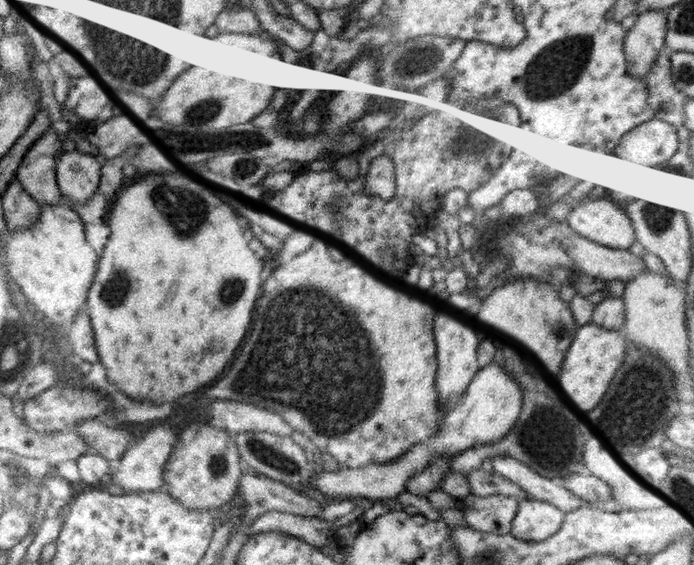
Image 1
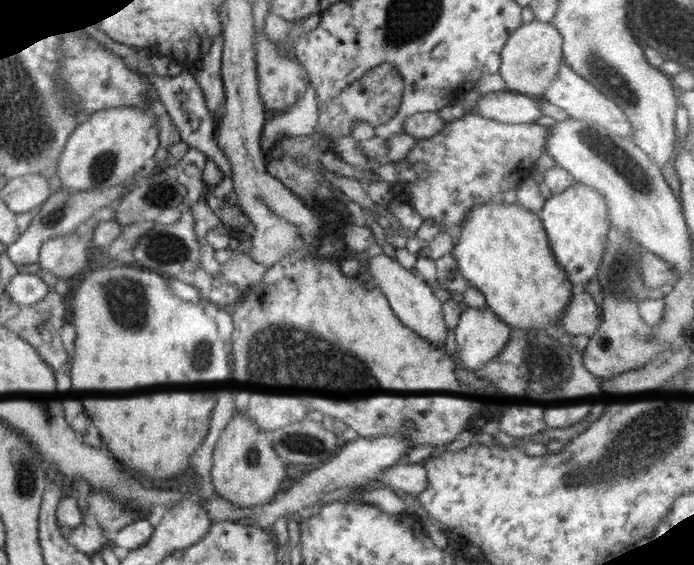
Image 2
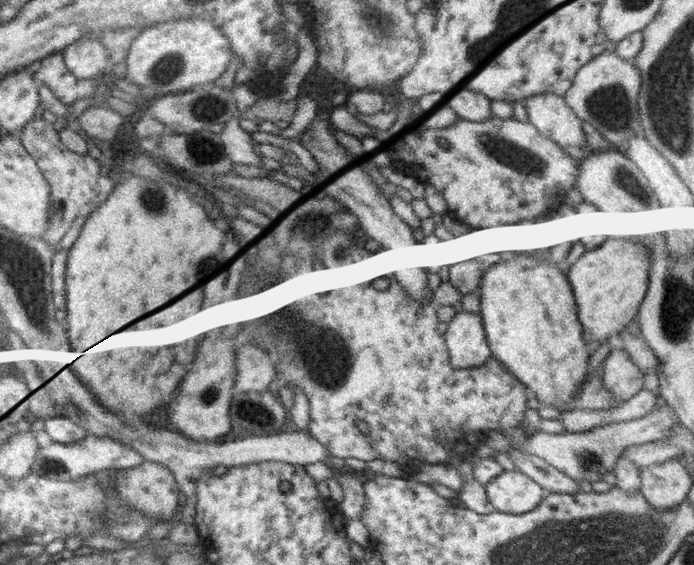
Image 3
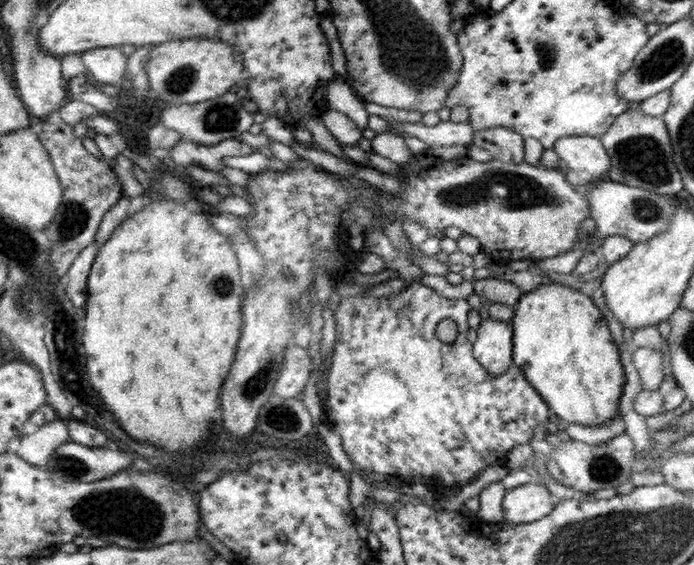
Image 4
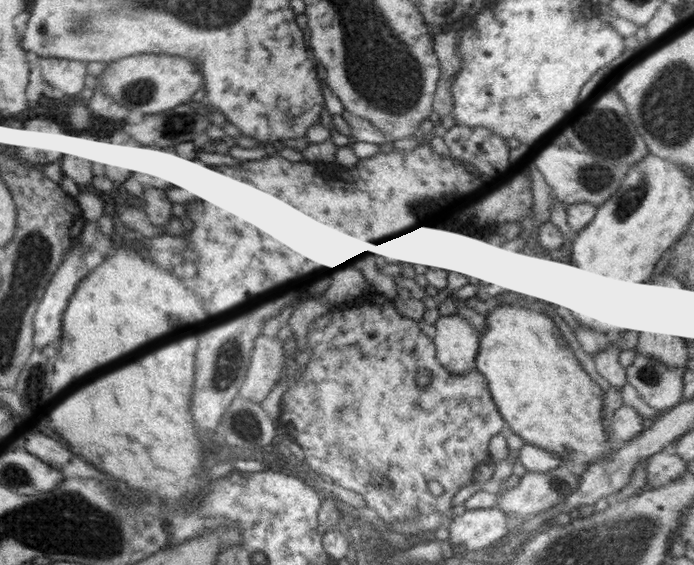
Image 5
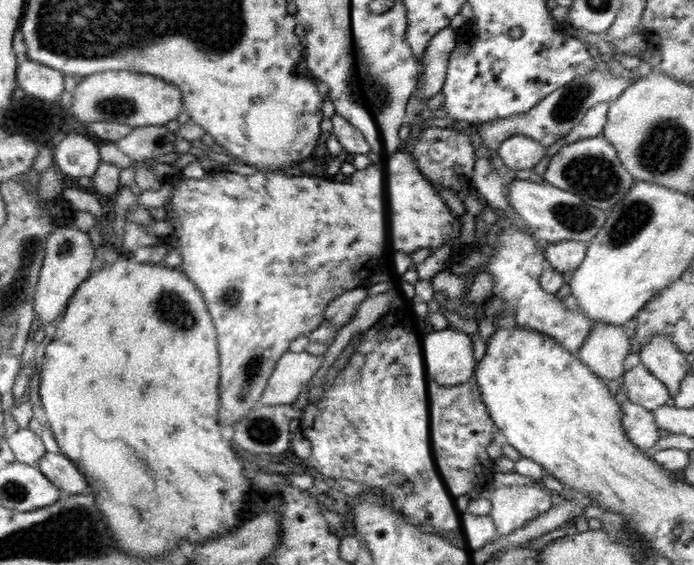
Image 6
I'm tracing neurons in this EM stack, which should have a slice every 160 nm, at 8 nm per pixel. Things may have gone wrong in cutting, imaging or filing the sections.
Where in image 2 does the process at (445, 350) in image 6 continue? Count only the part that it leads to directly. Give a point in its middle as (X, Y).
(481, 336)

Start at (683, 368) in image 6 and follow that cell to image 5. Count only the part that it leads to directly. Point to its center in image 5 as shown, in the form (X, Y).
(658, 340)

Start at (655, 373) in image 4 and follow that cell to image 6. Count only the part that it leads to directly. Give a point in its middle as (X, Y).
(607, 346)

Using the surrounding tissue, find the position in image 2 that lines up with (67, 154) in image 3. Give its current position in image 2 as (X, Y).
(34, 307)

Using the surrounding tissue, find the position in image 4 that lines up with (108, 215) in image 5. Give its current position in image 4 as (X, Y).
(143, 186)

